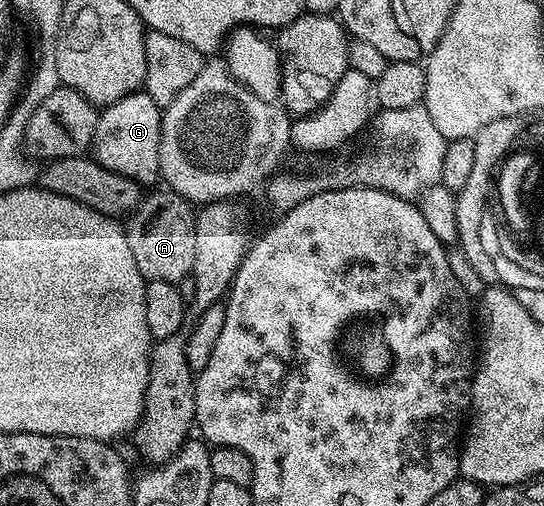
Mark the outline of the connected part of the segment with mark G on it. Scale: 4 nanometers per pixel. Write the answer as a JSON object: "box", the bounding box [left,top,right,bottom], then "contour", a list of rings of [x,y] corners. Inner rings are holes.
{"box":[91,92,163,188],"contour":[[[145,92],[130,94],[111,106],[102,107],[91,141],[95,161],[109,168],[109,172],[121,172],[121,176],[129,176],[144,188],[154,187],[161,178],[159,153],[162,123],[163,110]]]}

